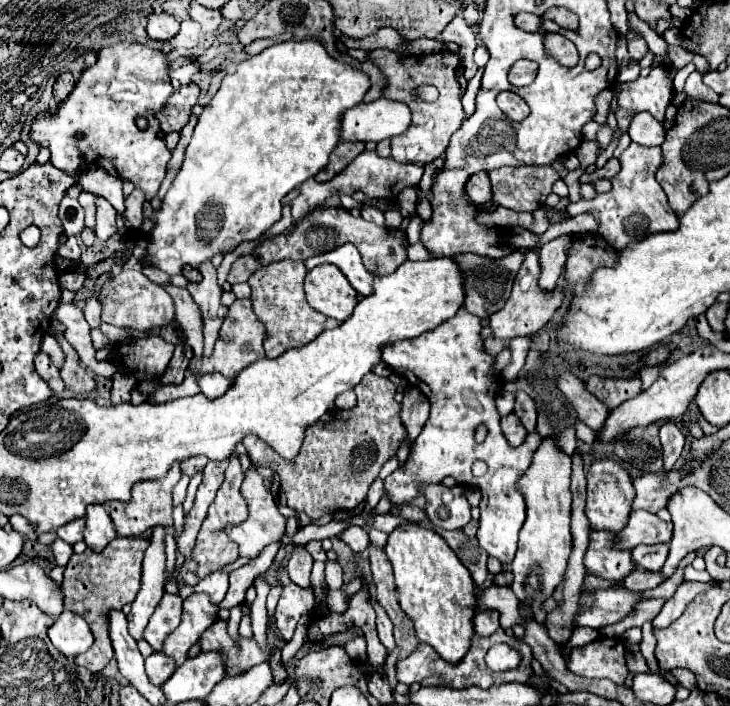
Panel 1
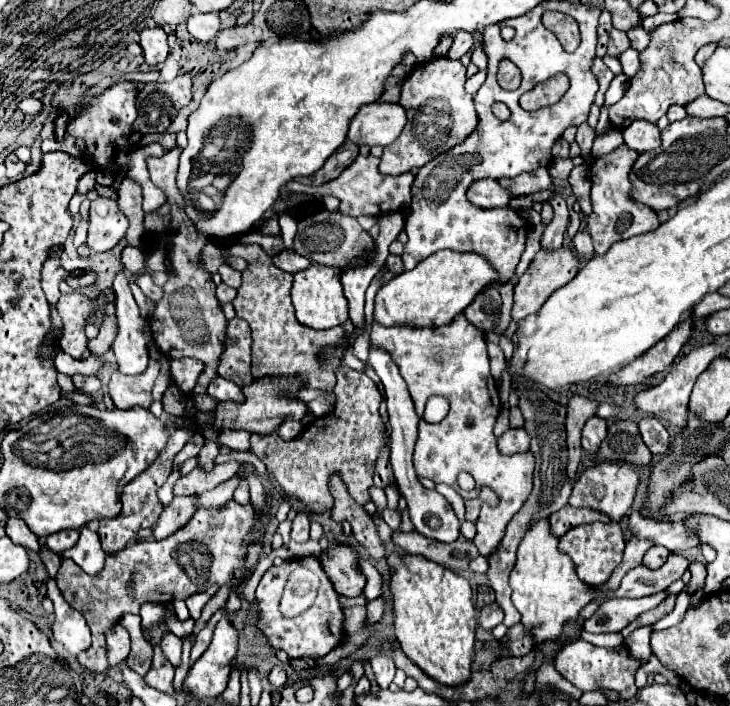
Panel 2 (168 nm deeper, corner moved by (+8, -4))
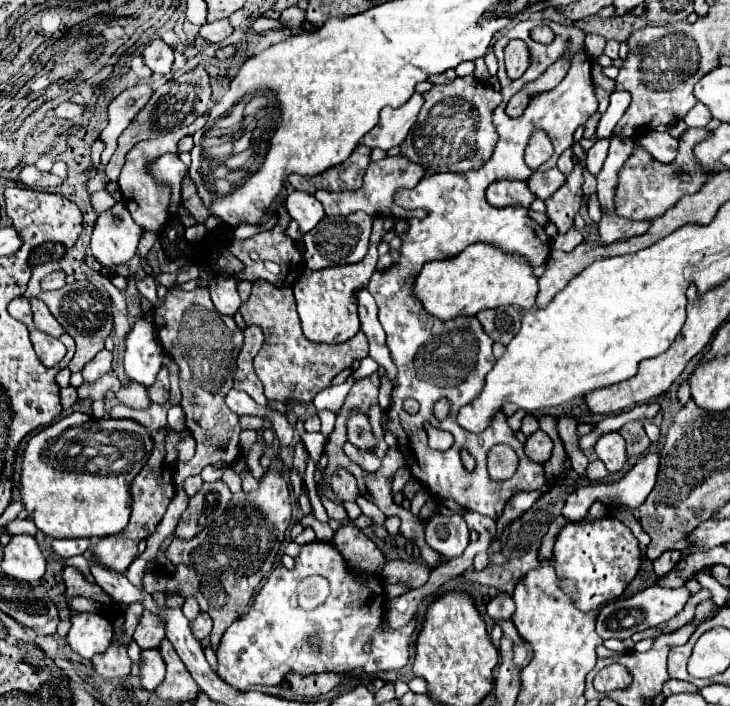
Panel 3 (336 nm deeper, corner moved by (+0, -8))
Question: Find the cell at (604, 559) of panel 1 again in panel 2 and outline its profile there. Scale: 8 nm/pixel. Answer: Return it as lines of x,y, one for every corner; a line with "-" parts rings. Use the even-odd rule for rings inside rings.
592,522
592,524
582,524
576,528
570,528
564,536
560,536
558,548
572,558
572,562
576,566
576,574
584,584
600,586
600,584
608,582
614,568
622,562
624,536
622,536
622,528
618,522
612,522
612,524

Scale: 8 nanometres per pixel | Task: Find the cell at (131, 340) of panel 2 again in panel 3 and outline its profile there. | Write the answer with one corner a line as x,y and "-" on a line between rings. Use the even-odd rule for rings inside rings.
136,318
126,336
124,368
128,378
152,386
164,360
164,348
156,336
156,326
146,318

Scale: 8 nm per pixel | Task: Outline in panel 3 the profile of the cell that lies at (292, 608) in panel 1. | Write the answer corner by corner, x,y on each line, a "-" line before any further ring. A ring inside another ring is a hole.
314,540
302,546
294,570
286,570
284,566
272,570
248,614
224,632
216,650
216,674
226,684
248,690
252,684
280,684
288,672
302,676
314,672
342,674
358,666
364,666
368,674
398,670
408,662
408,642
414,632
414,622
400,630
386,630
382,624
384,582
378,578
356,580
330,542
-
310,574
324,576
330,582
330,594
324,604
306,612
298,608
296,584
-
364,644
372,646
370,654
362,654

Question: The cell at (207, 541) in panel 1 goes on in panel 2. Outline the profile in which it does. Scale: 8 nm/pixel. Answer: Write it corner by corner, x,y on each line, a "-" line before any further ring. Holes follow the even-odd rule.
230,500
224,508
212,512
196,512
190,522
164,540
144,540
128,544
116,556
108,556
100,576
88,576
70,560
62,560
56,582
66,602
84,614
92,630
92,646
78,654
78,662
90,672
104,672
108,660
104,656
104,632
120,622
122,614
138,614
140,604
156,602
166,604
174,598
188,598
196,592
204,592
210,586
230,586
230,598
226,610
240,610
238,586
242,578
234,576
234,570
246,566
246,546
264,542
268,526
268,512
258,514
252,504
238,504

